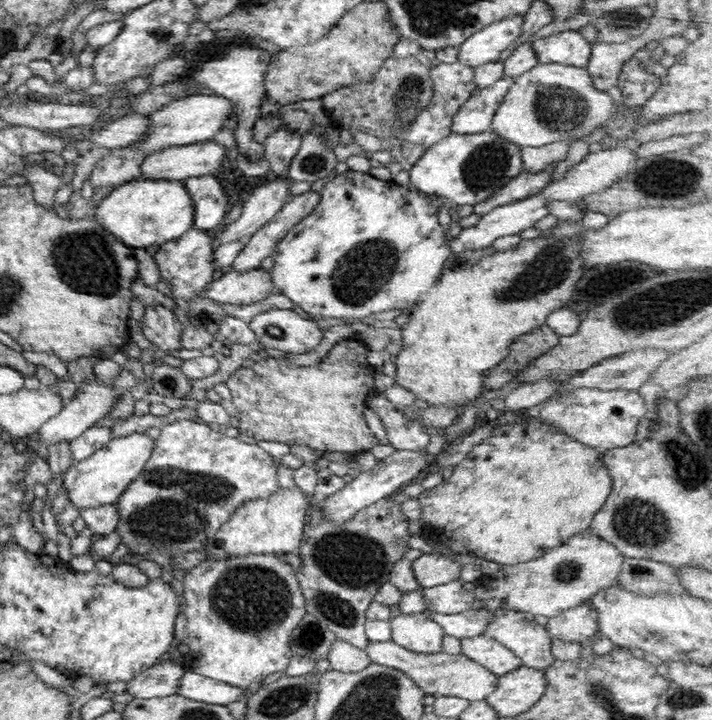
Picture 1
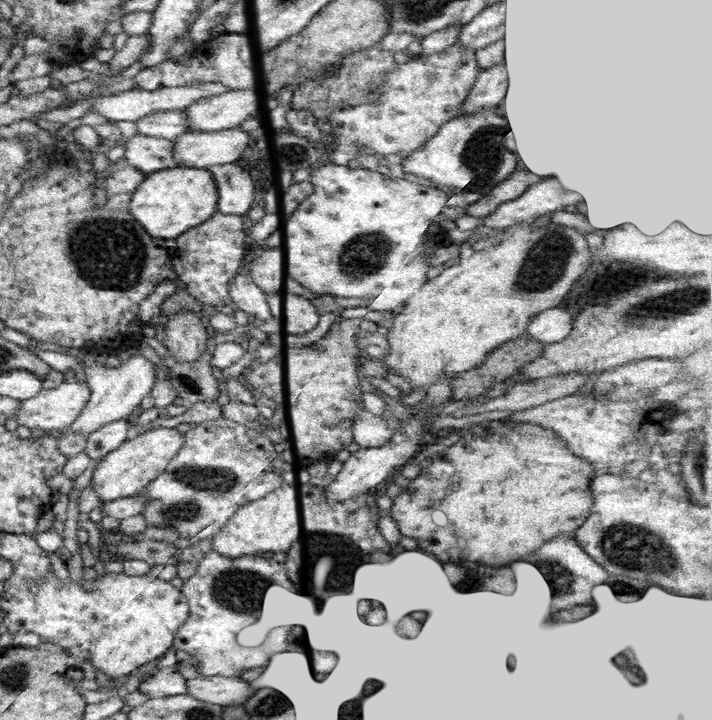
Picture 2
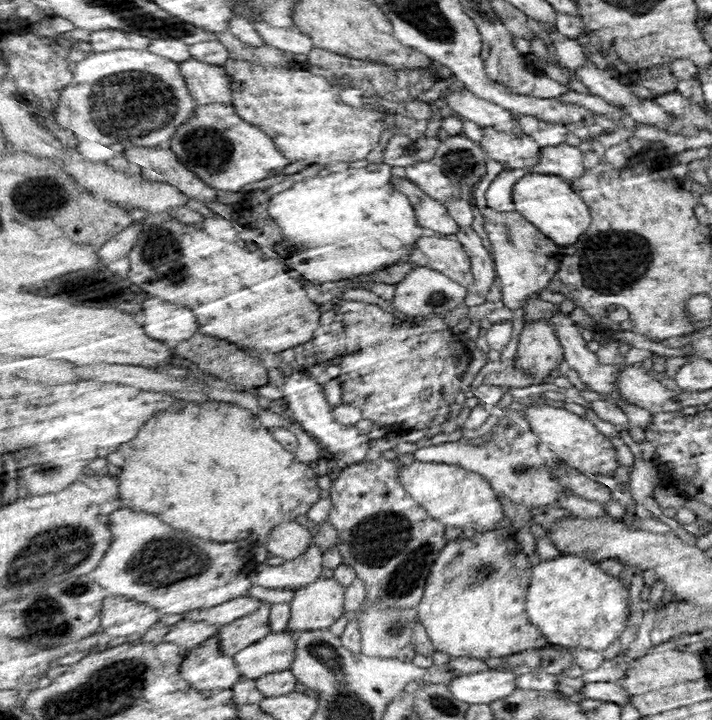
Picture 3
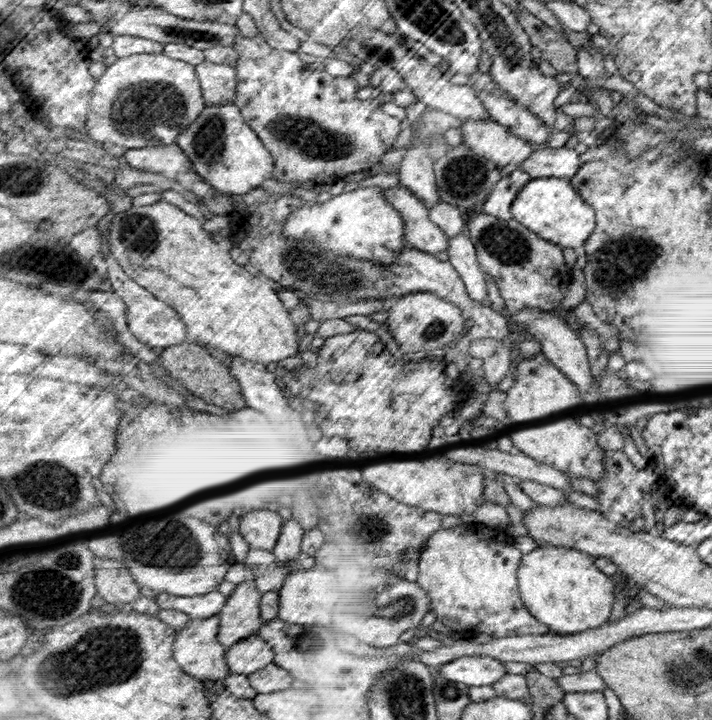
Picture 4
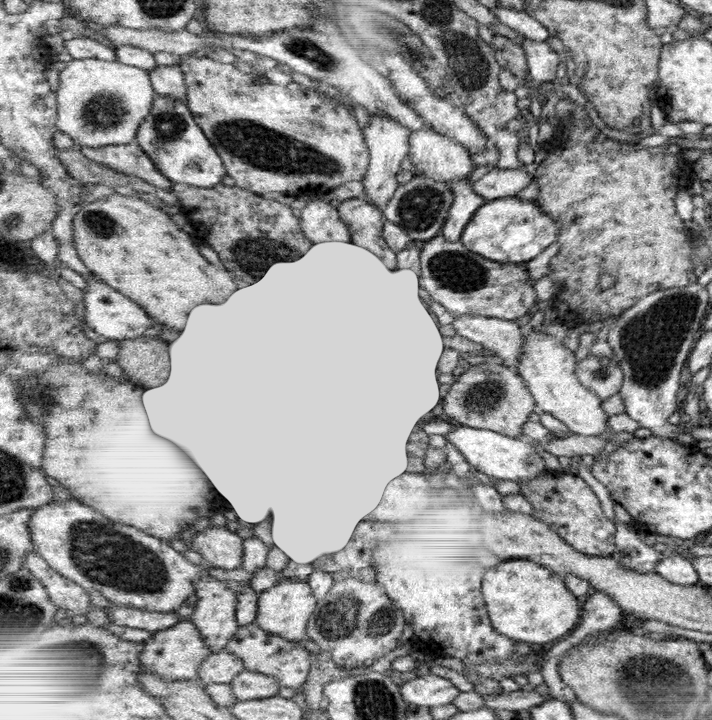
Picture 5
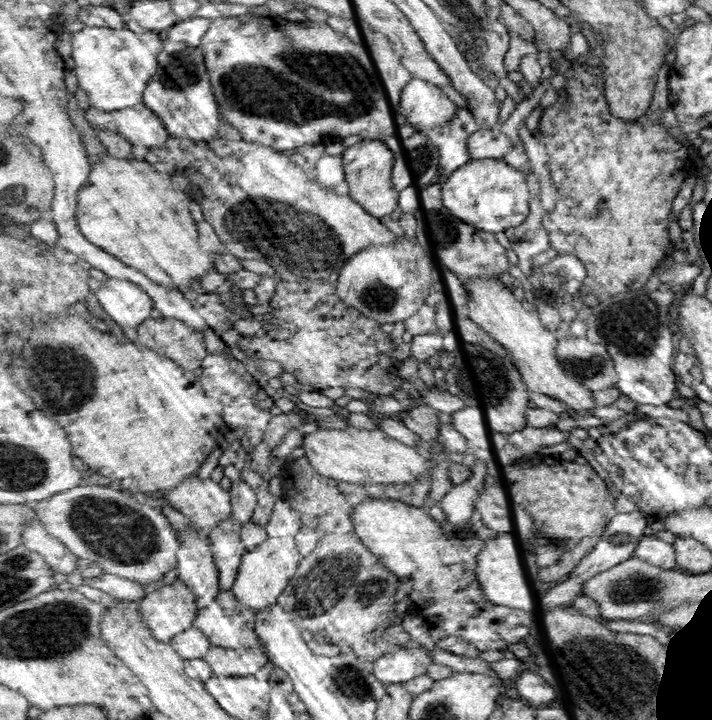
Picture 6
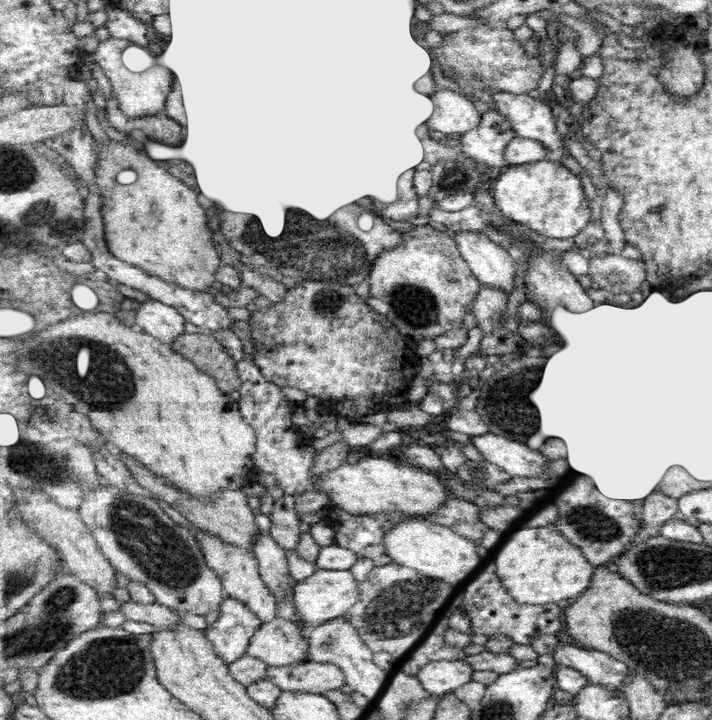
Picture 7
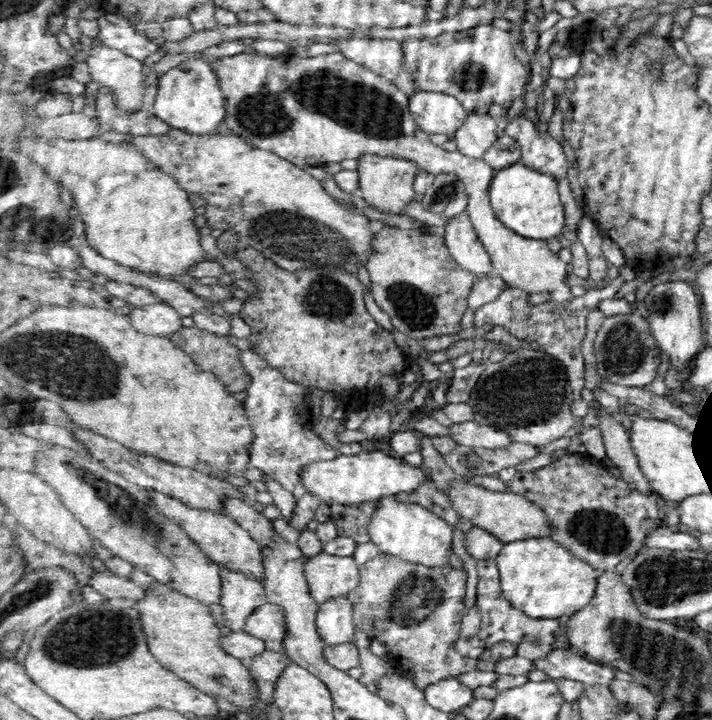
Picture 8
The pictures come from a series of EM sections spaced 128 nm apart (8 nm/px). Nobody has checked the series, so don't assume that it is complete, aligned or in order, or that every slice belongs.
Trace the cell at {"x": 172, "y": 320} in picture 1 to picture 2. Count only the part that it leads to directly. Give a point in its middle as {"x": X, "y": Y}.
{"x": 184, "y": 335}

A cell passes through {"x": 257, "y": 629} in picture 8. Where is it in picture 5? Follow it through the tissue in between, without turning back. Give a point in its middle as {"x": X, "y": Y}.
{"x": 290, "y": 662}

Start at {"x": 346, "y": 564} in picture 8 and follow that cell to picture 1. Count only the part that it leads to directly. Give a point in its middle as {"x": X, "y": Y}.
{"x": 415, "y": 633}

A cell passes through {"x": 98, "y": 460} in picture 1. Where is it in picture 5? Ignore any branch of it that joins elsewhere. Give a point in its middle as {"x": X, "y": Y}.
{"x": 491, "y": 453}

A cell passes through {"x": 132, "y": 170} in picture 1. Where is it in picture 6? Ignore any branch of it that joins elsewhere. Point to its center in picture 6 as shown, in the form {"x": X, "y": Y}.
{"x": 484, "y": 143}

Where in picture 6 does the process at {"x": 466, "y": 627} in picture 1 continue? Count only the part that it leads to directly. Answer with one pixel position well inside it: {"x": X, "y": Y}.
{"x": 125, "y": 590}

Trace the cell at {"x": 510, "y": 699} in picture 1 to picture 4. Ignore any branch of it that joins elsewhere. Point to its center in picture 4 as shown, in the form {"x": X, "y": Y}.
{"x": 198, "y": 649}

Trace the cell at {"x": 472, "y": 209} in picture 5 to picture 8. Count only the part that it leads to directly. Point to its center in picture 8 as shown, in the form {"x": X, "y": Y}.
{"x": 480, "y": 131}

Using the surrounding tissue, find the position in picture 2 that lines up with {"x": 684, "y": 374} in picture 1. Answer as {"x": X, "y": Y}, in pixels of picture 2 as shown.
{"x": 671, "y": 392}

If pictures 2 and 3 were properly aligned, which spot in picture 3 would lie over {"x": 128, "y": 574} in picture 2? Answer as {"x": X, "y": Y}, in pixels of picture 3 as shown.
{"x": 607, "y": 573}

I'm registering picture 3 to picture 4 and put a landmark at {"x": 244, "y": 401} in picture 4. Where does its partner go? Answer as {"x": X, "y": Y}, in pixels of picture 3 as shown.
{"x": 263, "y": 378}

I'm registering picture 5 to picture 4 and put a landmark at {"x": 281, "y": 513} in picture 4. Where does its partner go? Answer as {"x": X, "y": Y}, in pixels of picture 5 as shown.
{"x": 244, "y": 539}

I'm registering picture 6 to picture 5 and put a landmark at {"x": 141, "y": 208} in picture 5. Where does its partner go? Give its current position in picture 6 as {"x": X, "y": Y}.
{"x": 146, "y": 180}

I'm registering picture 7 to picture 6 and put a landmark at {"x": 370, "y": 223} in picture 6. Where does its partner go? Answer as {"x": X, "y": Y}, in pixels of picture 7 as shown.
{"x": 401, "y": 232}

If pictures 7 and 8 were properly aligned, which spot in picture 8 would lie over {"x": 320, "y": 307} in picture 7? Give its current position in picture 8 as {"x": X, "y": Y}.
{"x": 327, "y": 304}

